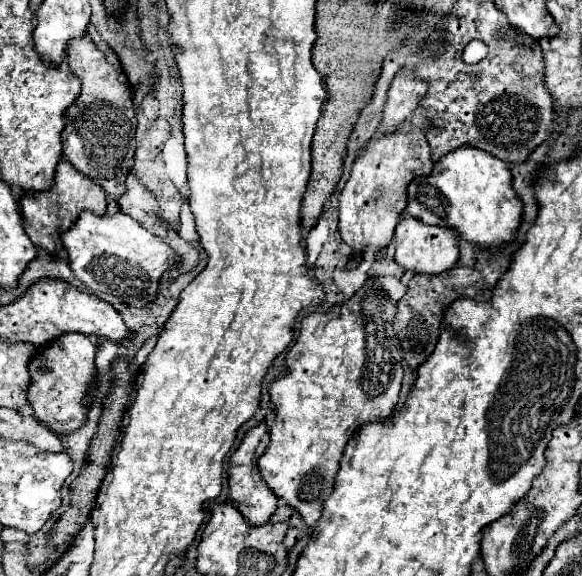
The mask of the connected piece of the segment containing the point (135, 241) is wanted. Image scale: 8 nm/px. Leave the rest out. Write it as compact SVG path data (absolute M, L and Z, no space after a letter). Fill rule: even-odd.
M83 211L69 231L61 231L61 243L67 249L75 277L91 293L111 293L133 307L145 307L155 299L159 279L175 263L169 245L123 213L97 215Z

